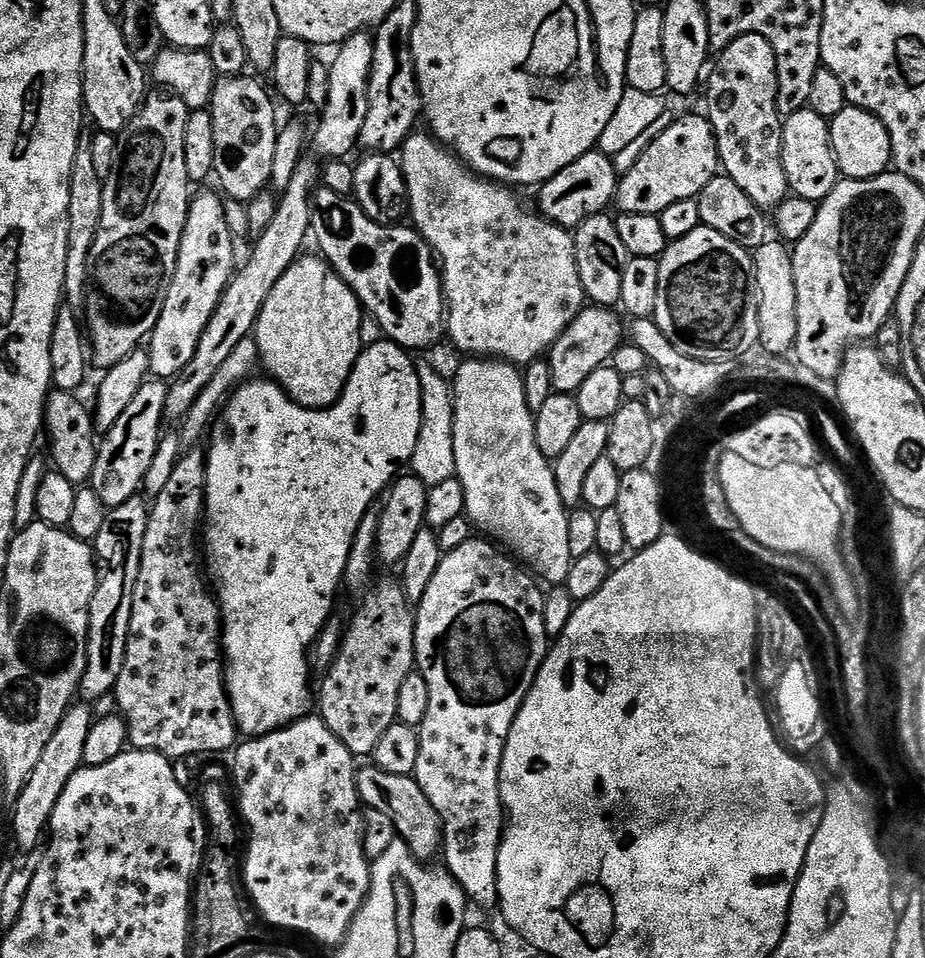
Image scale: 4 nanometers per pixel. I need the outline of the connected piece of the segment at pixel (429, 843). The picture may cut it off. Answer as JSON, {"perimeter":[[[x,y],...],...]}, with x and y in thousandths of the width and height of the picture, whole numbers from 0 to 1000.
{"perimeter":[[[405,800],[390,801],[385,807],[385,819],[389,830],[389,838],[395,844],[413,846],[422,858],[426,858],[428,872],[441,880],[441,886],[456,900],[472,897],[480,880],[480,863],[476,857],[474,846],[465,841],[465,833],[456,829],[456,820],[452,820],[449,809],[417,808],[417,804]]]}

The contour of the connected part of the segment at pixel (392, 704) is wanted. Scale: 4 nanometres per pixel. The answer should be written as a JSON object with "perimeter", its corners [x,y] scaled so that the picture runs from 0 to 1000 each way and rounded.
{"perimeter":[[[427,604],[415,605],[403,618],[394,622],[385,644],[376,651],[376,661],[372,664],[372,673],[363,681],[359,689],[359,698],[350,710],[350,719],[344,722],[346,751],[368,768],[368,773],[379,783],[386,791],[401,790],[409,779],[413,766],[422,762],[422,758],[429,755],[430,720],[439,704],[450,697],[450,645],[446,632],[437,623],[437,616]]]}

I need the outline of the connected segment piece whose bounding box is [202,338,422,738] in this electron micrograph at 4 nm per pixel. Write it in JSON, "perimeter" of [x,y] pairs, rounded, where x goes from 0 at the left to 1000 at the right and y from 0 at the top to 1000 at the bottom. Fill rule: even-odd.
{"perimeter":[[[412,353],[406,359],[397,360],[385,376],[383,386],[372,404],[372,410],[356,426],[329,426],[324,422],[319,422],[297,397],[269,396],[242,418],[236,430],[236,437],[228,444],[229,465],[223,468],[225,485],[221,504],[218,572],[223,577],[223,597],[231,611],[231,621],[238,632],[240,685],[244,690],[241,694],[242,715],[246,718],[246,731],[251,734],[255,759],[265,769],[276,770],[299,764],[316,753],[328,752],[334,746],[333,734],[336,731],[338,734],[339,727],[338,723],[337,727],[333,723],[333,675],[345,666],[346,659],[349,658],[350,650],[359,639],[359,628],[372,605],[374,587],[378,582],[378,574],[385,564],[391,541],[403,533],[402,525],[406,521],[410,523],[418,515],[424,502],[434,496],[436,489],[432,487],[436,484],[438,487],[444,481],[448,466],[452,466],[452,453],[456,449],[456,403],[450,389],[451,377],[444,376],[441,372],[444,372],[442,364],[434,363],[418,353]]]}

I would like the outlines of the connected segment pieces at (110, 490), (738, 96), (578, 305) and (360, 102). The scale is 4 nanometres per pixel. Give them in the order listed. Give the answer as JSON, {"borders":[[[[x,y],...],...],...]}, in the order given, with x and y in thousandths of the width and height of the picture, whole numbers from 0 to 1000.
{"borders":[[[[168,395],[157,397],[154,407],[149,407],[141,424],[136,424],[132,436],[128,436],[128,441],[123,441],[121,448],[111,452],[107,460],[97,508],[119,532],[144,521],[156,508],[158,491],[162,491],[162,482],[166,482],[166,474],[175,458],[173,443],[178,442],[177,421],[181,410],[182,401],[178,398]]],[[[806,35],[789,44],[789,48],[777,54],[773,63],[763,79],[763,120],[774,141],[778,175],[782,183],[798,190],[798,194],[819,216],[837,219],[854,204],[850,177],[845,173],[848,125],[841,108],[843,91],[839,80],[839,57],[828,40]]],[[[446,140],[437,147],[437,153],[431,156],[430,166],[432,176],[437,180],[437,189],[441,195],[441,221],[443,222],[444,237],[453,242],[455,248],[467,260],[474,272],[478,295],[480,297],[480,319],[482,323],[482,351],[489,354],[489,359],[506,374],[535,374],[559,382],[570,382],[585,375],[600,359],[602,353],[610,348],[612,340],[621,336],[623,329],[634,319],[634,310],[629,303],[629,294],[625,290],[625,273],[621,265],[621,246],[613,238],[598,234],[596,230],[581,223],[578,220],[570,221],[562,214],[555,197],[542,194],[509,177],[499,170],[496,163],[490,161],[475,146],[466,141],[453,142]]],[[[401,32],[383,34],[362,51],[363,59],[354,68],[357,77],[357,98],[352,101],[352,111],[344,119],[346,125],[335,142],[335,154],[346,163],[372,163],[375,159],[386,158],[391,140],[391,130],[396,127],[398,114],[398,87],[404,65],[406,43]]]]}

